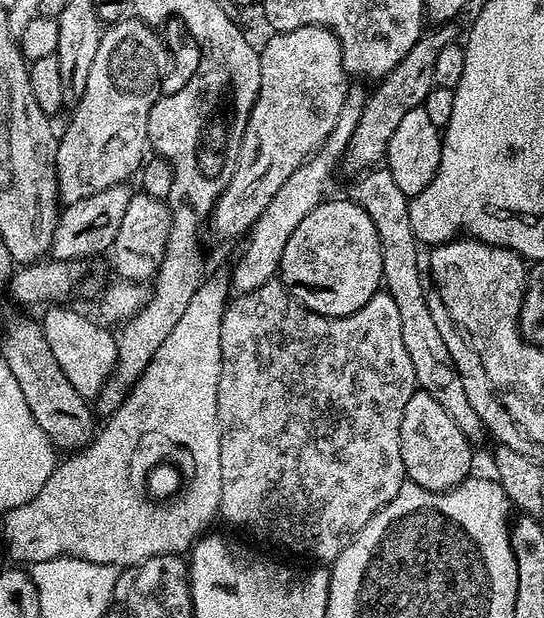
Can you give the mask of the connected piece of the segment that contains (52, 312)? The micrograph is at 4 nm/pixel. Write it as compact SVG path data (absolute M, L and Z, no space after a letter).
M50 305L46 309L40 326L48 341L48 349L52 349L52 357L56 357L60 369L64 369L64 377L72 381L72 389L76 389L76 393L83 395L86 400L93 400L114 371L118 356L117 338L109 326L93 318L85 319L80 312L69 311L66 305Z

